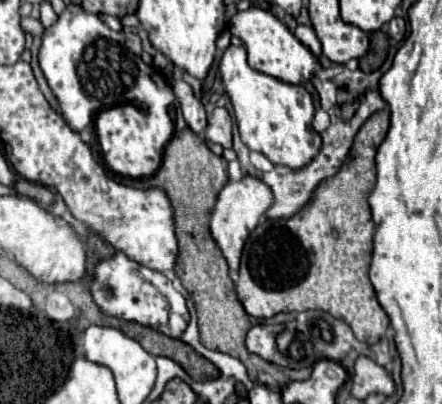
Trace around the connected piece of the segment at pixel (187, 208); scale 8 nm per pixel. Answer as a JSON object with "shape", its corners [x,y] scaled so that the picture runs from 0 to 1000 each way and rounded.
{"shape":[[[419,317],[410,332],[391,337],[391,347],[378,356],[369,381],[369,406],[342,441],[314,446],[314,465],[360,465],[369,470],[391,510],[396,530],[396,579],[405,594],[405,629],[396,649],[396,678],[410,693],[414,713],[432,733],[446,762],[446,792],[450,792],[450,827],[455,851],[509,871],[518,881],[541,886],[563,921],[563,936],[572,946],[586,946],[586,926],[609,926],[622,936],[622,946],[645,960],[658,941],[690,941],[699,936],[699,916],[654,916],[622,901],[600,896],[595,886],[563,876],[554,861],[554,827],[572,807],[572,787],[559,782],[554,762],[545,757],[532,708],[514,673],[514,649],[482,599],[473,579],[473,540],[477,520],[486,515],[491,480],[518,446],[514,436],[514,401],[500,386],[486,386],[464,351],[455,351],[428,317]]]}

